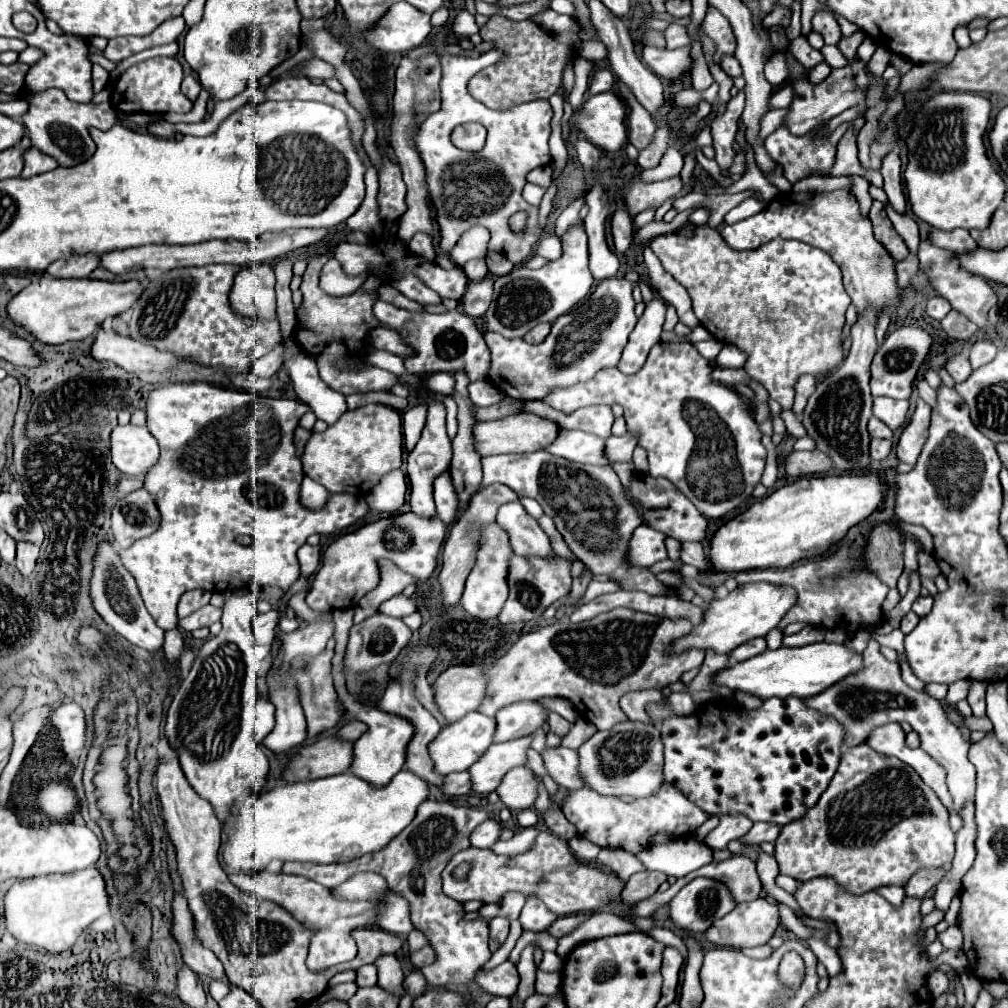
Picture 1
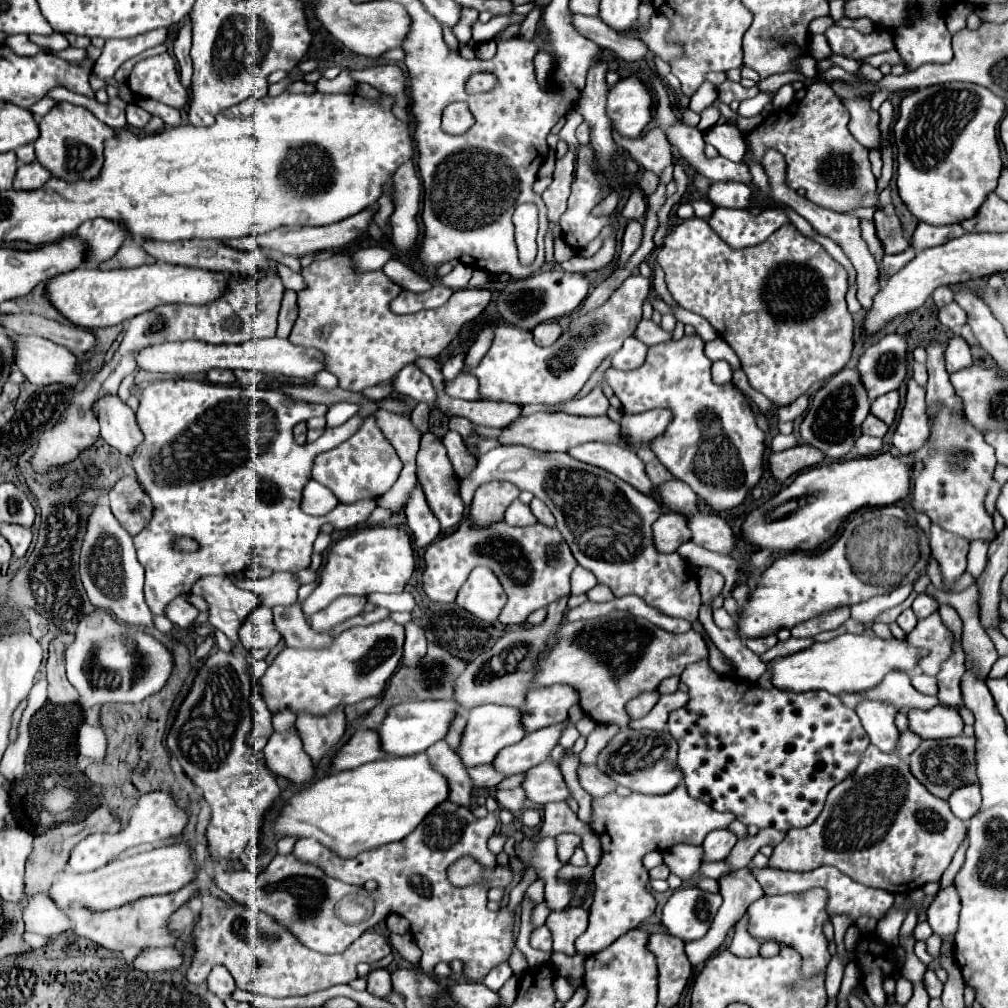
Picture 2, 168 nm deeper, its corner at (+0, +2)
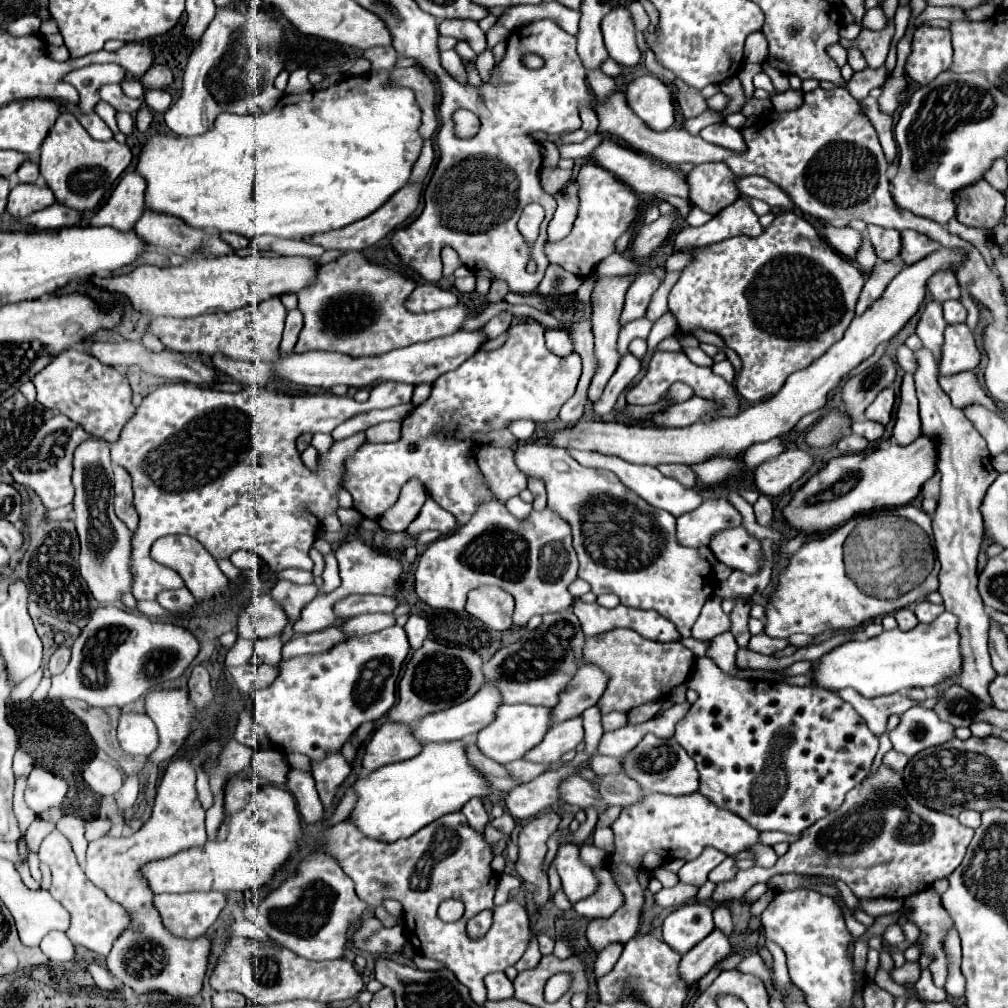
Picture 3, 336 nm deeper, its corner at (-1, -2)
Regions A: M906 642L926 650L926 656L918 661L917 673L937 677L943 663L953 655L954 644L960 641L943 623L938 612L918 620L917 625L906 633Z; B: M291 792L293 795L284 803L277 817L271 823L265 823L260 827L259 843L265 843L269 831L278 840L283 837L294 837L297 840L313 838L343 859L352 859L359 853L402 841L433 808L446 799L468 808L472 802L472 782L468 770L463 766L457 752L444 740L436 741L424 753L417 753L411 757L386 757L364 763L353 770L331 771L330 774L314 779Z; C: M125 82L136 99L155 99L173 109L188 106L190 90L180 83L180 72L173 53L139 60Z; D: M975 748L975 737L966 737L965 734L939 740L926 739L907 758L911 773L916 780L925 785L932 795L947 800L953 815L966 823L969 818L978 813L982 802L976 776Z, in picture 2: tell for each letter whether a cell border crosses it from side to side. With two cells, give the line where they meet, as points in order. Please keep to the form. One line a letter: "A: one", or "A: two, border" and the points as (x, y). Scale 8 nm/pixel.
A: one
B: two, border (424, 753), (430, 766), (440, 773), (446, 781), (449, 788), (448, 798)
C: one
D: two, border (977, 784), (973, 782), (960, 786), (947, 799)

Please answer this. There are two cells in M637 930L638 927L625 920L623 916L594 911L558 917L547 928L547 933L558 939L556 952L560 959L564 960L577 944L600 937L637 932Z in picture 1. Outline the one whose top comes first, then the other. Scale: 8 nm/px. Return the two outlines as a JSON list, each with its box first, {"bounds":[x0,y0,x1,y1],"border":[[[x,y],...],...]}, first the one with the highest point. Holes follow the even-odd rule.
[{"bounds":[556,911,638,960],"border":[[[594,911],[576,929],[558,939],[556,952],[560,959],[564,960],[577,944],[600,937],[637,932],[637,930],[638,927],[625,920],[623,916]]]},{"bounds":[547,912,590,939],"border":[[[586,912],[558,917],[557,920],[547,928],[547,933],[560,939],[567,935],[567,933],[576,929],[580,923],[583,923],[585,919],[590,917],[590,914],[590,912]]]}]

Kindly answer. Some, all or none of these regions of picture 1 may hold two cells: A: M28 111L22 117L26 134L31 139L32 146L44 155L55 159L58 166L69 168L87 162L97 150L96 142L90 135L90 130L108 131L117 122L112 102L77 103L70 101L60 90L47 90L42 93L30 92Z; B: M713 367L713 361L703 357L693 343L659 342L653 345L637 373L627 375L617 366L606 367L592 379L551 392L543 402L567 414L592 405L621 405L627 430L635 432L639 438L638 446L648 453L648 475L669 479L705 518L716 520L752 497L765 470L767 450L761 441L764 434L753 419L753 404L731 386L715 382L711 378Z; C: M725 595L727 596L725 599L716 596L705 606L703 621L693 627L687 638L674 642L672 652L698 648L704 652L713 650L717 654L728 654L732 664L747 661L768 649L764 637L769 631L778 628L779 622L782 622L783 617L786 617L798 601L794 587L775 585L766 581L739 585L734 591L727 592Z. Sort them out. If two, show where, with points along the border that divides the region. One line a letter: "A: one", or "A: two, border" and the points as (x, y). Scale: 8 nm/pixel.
A: one
B: one
C: two, border (763, 638), (756, 637), (742, 642), (728, 654)

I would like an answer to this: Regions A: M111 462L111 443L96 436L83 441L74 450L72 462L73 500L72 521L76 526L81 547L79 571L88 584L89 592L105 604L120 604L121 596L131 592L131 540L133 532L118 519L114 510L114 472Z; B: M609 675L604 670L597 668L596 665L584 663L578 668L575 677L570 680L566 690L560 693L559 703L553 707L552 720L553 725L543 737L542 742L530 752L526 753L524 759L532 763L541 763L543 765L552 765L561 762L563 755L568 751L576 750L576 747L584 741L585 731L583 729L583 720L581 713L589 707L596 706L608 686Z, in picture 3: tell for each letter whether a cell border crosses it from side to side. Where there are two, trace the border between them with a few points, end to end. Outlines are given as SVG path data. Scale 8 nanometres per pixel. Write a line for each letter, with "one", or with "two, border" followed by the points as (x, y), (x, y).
A: one
B: two, border (580, 716), (576, 715), (572, 718), (553, 723)

